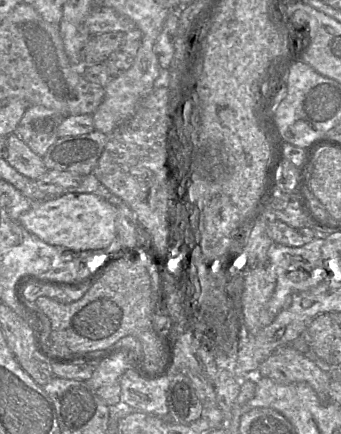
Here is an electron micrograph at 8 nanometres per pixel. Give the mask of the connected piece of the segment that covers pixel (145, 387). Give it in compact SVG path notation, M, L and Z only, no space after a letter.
M128 368L119 381L121 402L137 412L168 417L167 390L176 374L177 370L171 368L165 377L146 379Z

